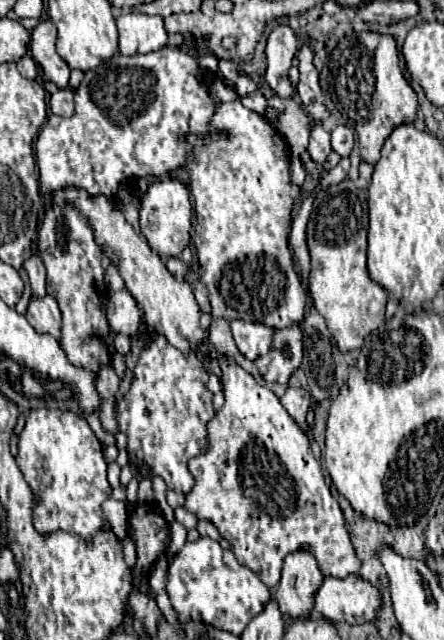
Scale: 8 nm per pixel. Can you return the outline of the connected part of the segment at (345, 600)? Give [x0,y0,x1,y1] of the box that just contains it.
[314,576,382,624]

